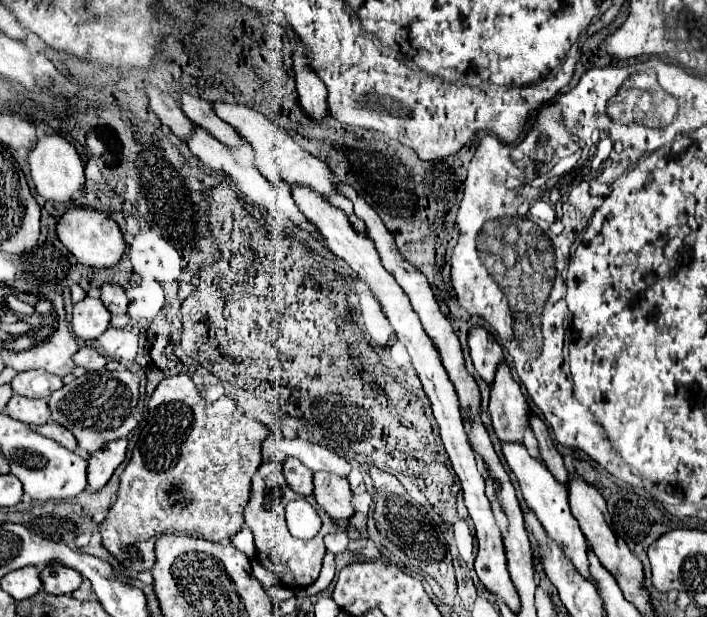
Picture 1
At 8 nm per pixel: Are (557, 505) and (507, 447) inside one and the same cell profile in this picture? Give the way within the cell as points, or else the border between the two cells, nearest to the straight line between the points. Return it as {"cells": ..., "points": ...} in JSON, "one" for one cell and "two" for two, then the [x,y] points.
{"cells":"one","points":[[555,507],[548,502]]}

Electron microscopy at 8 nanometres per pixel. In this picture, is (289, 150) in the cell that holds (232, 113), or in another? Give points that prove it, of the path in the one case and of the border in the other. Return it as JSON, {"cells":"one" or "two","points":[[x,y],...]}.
{"cells":"one","points":[[262,129]]}

